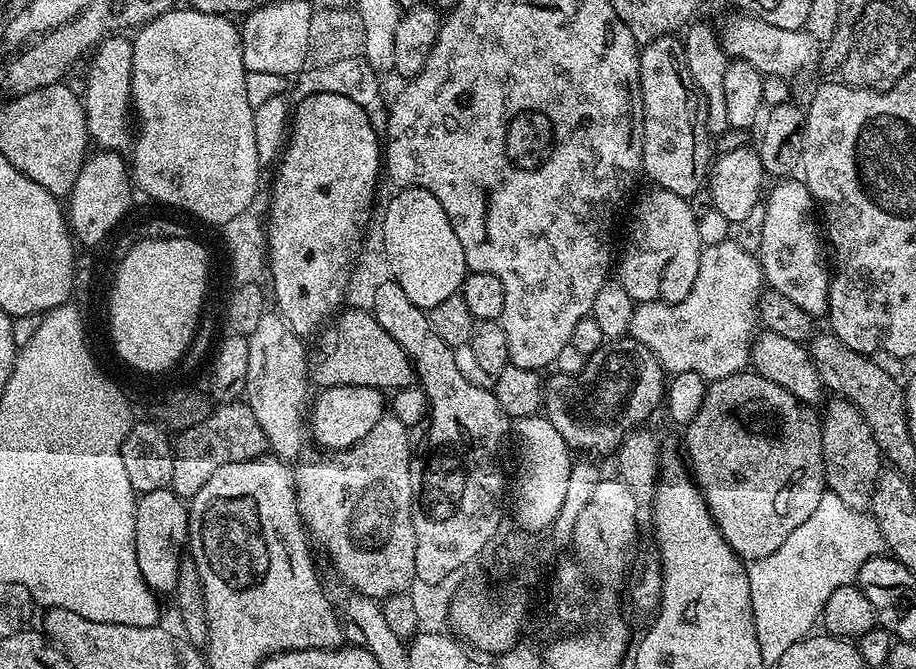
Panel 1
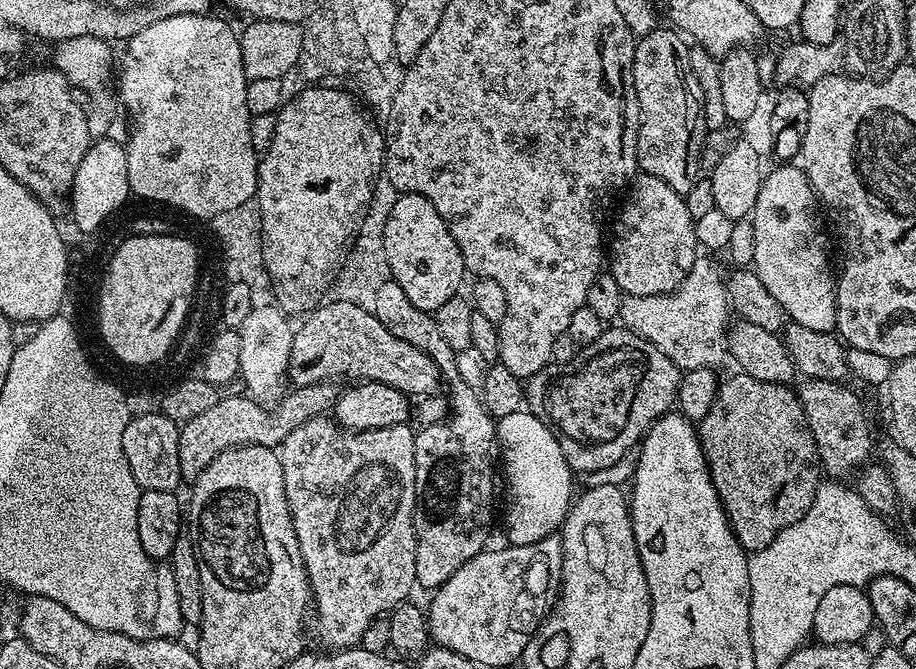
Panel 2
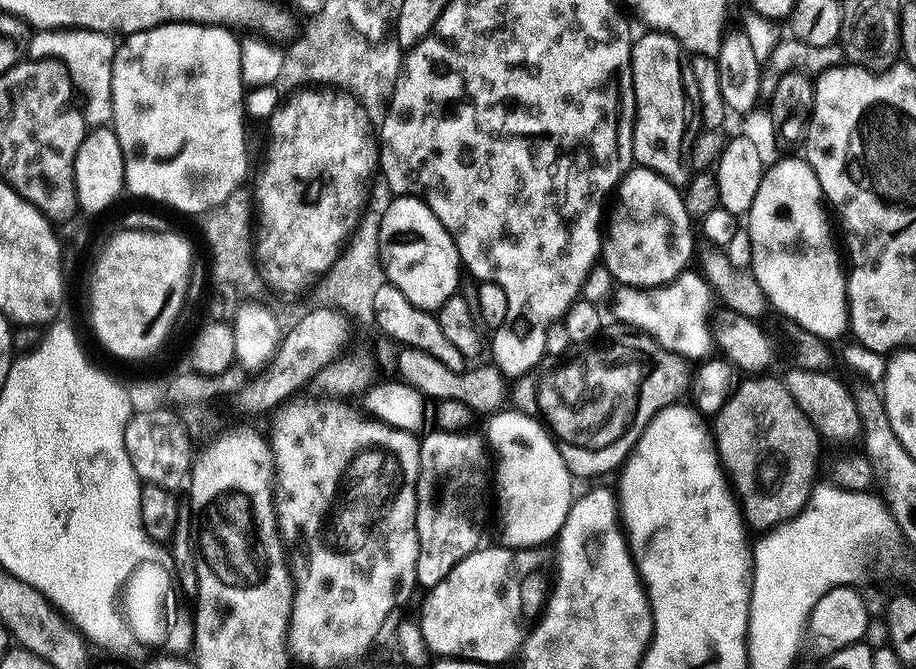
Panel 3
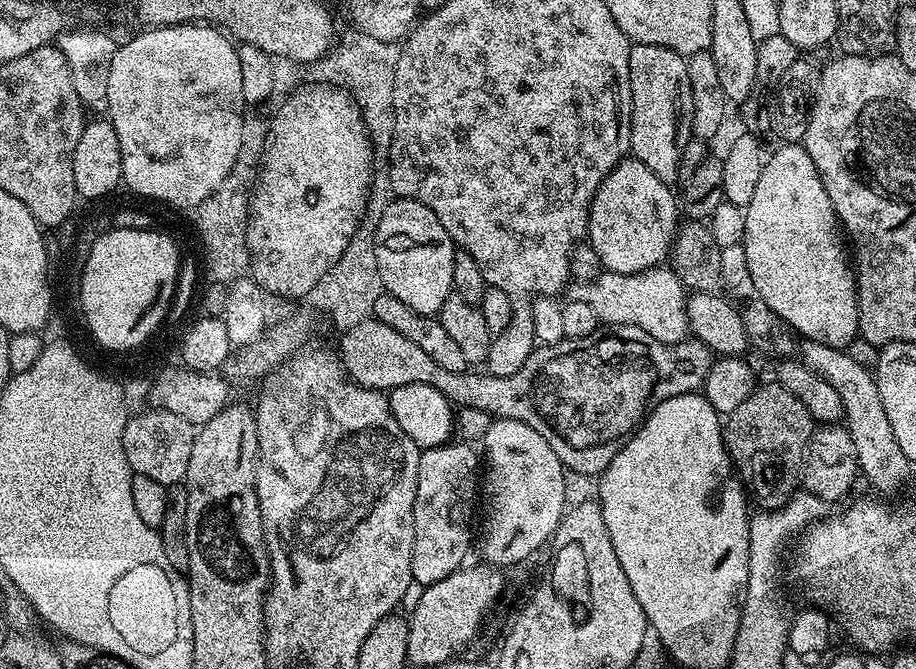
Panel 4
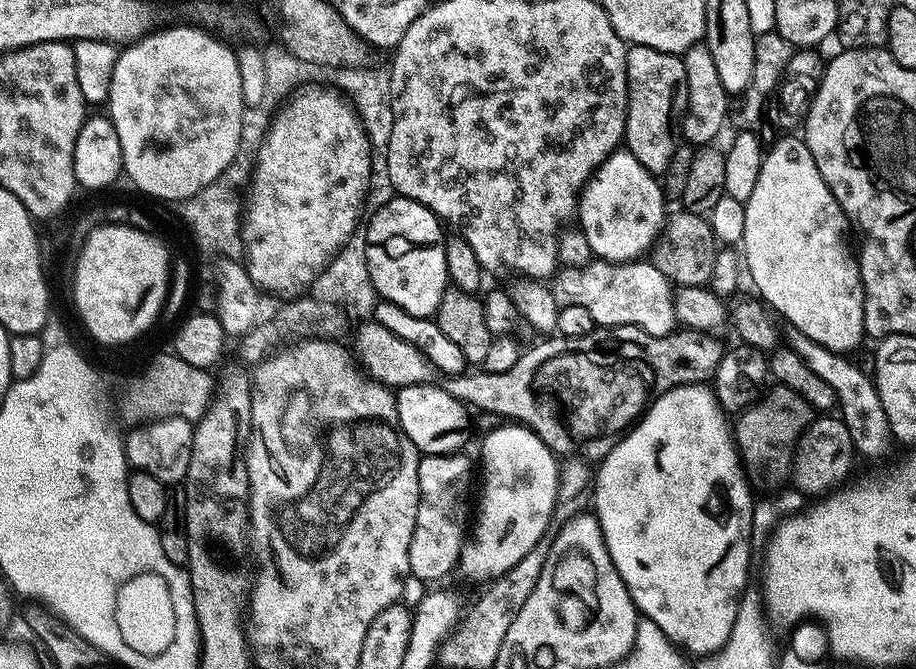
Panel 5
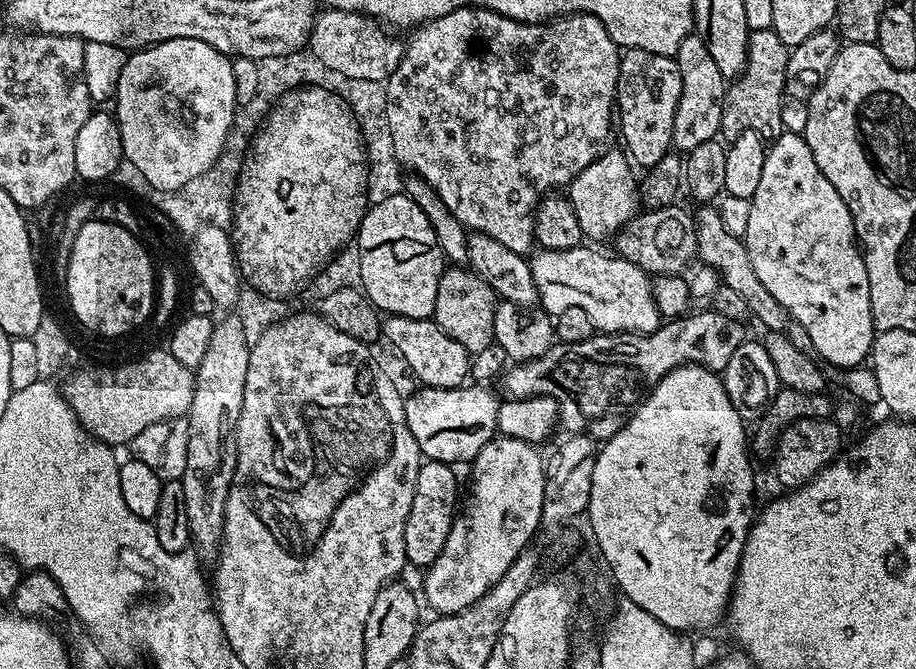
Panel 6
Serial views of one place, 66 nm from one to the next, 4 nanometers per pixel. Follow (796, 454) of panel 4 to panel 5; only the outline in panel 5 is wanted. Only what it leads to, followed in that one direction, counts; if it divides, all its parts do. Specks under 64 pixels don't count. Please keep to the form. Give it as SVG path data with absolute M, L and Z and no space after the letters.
M781 384L769 387L768 391L751 408L735 417L734 439L736 447L742 457L744 474L753 485L759 486L761 484L762 487L768 488L771 484L783 485L789 479L794 459L794 438L805 432L812 425L813 419L814 409L808 405L806 398L798 398L798 394L794 394L794 390Z

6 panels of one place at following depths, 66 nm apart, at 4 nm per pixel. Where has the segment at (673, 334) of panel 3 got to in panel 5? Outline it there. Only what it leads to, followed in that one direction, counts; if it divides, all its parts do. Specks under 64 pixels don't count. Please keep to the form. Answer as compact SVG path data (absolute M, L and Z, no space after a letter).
M593 258L584 267L564 266L551 277L550 287L556 300L574 306L586 306L596 325L605 324L608 330L634 326L651 336L669 336L677 327L673 285L664 277L662 270L644 258L629 260L626 264L612 264L608 260Z

